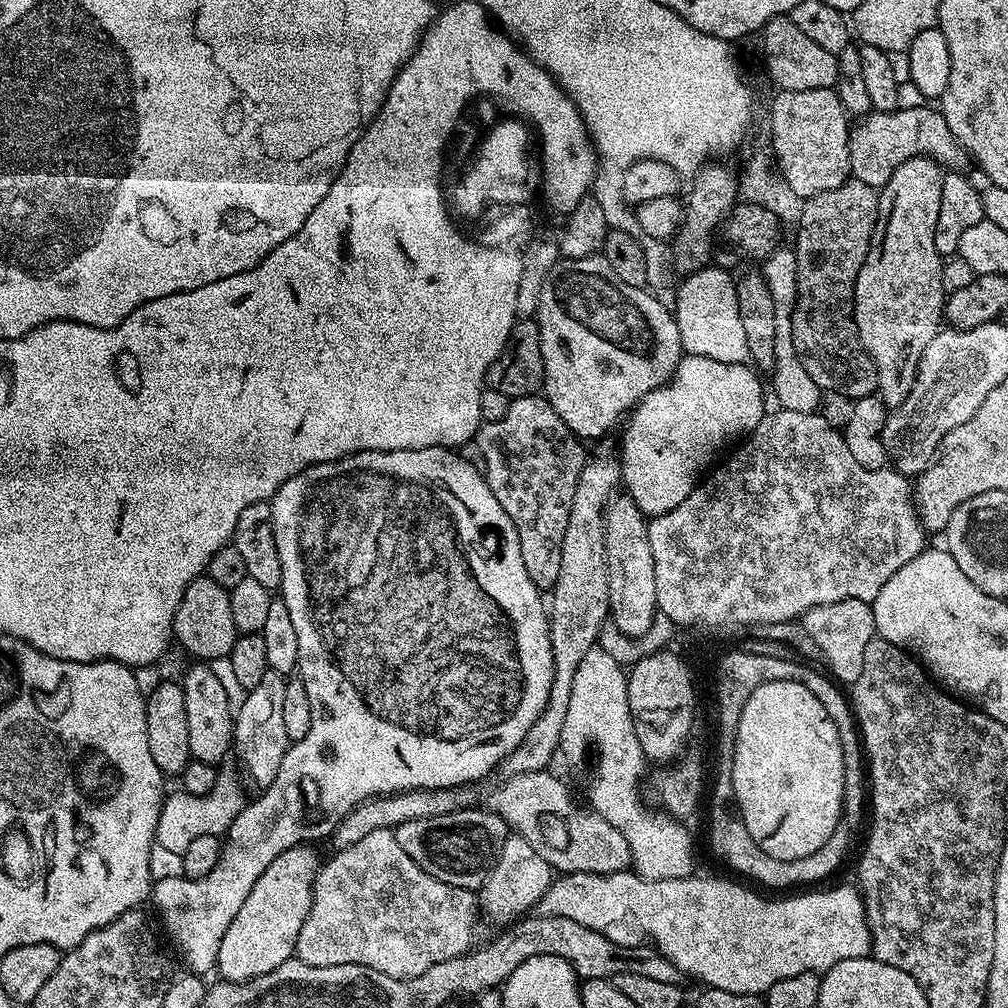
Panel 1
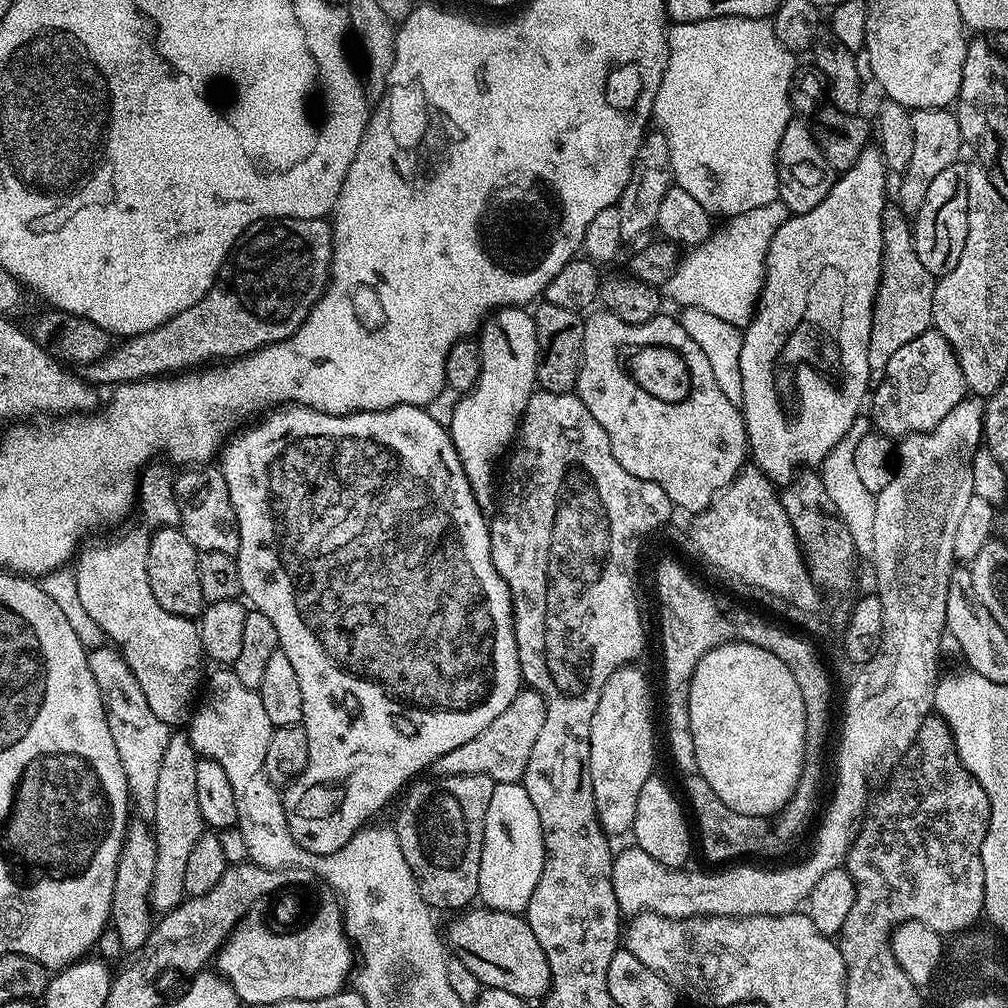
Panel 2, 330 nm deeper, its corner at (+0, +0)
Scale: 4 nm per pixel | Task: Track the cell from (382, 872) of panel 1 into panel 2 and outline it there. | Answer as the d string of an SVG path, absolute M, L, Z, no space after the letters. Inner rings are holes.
M339 903L328 904L320 916L316 916L316 924L312 928L304 928L300 936L268 936L264 928L239 928L237 927L226 943L220 948L218 961L220 960L219 975L231 984L232 989L238 994L238 998L245 1005L260 1004L267 1006L270 1002L286 1002L287 1000L317 1000L333 996L345 991L347 982L354 972L354 948L344 934L344 922L342 908Z

